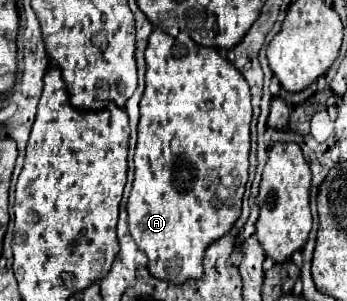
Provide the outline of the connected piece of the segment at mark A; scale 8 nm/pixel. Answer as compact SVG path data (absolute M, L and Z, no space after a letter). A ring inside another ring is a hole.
M154 30L150 34L148 40L148 48L146 48L146 90L144 96L140 100L140 124L138 124L138 144L136 144L136 154L134 154L134 182L132 182L132 192L126 204L128 210L128 228L130 228L130 236L134 238L138 250L142 250L148 258L148 272L154 278L172 282L172 284L184 284L188 280L200 280L204 278L204 270L202 270L202 260L204 260L204 252L206 248L218 240L220 236L224 236L226 232L230 232L230 228L234 226L234 222L240 218L242 212L242 196L246 190L246 182L248 182L248 152L250 152L250 118L252 118L252 104L250 104L250 92L248 92L248 84L244 80L244 76L240 76L240 72L236 72L236 68L232 68L232 64L228 64L228 60L224 56L220 56L218 48L204 48L200 44L196 44L194 40L188 40L188 36L168 36L162 30Z

